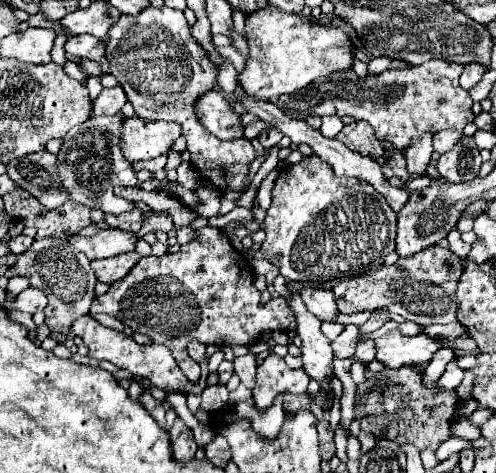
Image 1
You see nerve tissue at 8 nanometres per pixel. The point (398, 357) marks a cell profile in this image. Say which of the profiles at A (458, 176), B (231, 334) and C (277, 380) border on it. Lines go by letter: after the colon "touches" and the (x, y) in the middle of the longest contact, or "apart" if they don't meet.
A: apart
B: apart
C: apart

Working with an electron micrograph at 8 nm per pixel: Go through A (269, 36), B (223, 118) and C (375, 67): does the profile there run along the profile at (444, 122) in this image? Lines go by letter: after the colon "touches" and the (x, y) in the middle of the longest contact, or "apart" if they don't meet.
A: touches (314, 81)
B: apart
C: touches (388, 69)

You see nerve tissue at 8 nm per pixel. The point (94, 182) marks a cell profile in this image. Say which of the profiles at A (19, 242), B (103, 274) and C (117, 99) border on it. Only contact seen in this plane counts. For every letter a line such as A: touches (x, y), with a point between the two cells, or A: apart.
A: apart
B: apart
C: touches (107, 114)

